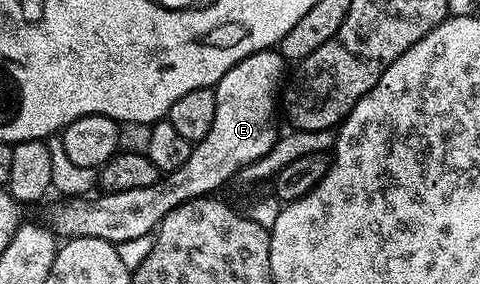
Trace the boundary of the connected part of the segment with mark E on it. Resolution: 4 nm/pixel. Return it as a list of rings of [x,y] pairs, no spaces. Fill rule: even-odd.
[[[277,49],[261,50],[244,60],[240,60],[219,80],[218,85],[213,87],[216,96],[216,120],[212,120],[212,128],[208,136],[204,136],[202,142],[193,143],[192,156],[176,172],[165,175],[164,180],[152,184],[148,188],[132,188],[132,192],[116,192],[115,194],[103,193],[94,203],[90,200],[74,200],[64,204],[54,214],[53,229],[63,239],[76,237],[99,237],[115,244],[124,240],[136,240],[136,236],[145,234],[153,235],[158,225],[180,204],[184,204],[193,198],[205,198],[218,192],[218,189],[226,181],[237,179],[238,174],[245,166],[260,160],[272,148],[272,144],[280,136],[280,130],[274,127],[274,109],[280,106],[280,91],[283,89],[282,73],[288,69],[288,63]],[[70,214],[78,214],[78,230],[70,230]]]

